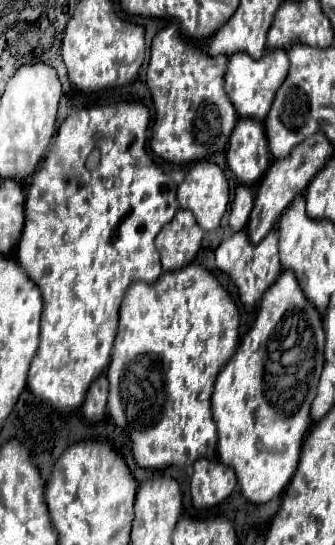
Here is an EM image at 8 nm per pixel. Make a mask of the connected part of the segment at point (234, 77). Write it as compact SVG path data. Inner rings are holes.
M284 49L266 51L260 59L252 59L248 53L238 51L230 55L226 69L226 93L236 107L240 117L254 117L256 121L264 121L266 113L274 101L274 93L282 85L288 73L288 53Z

